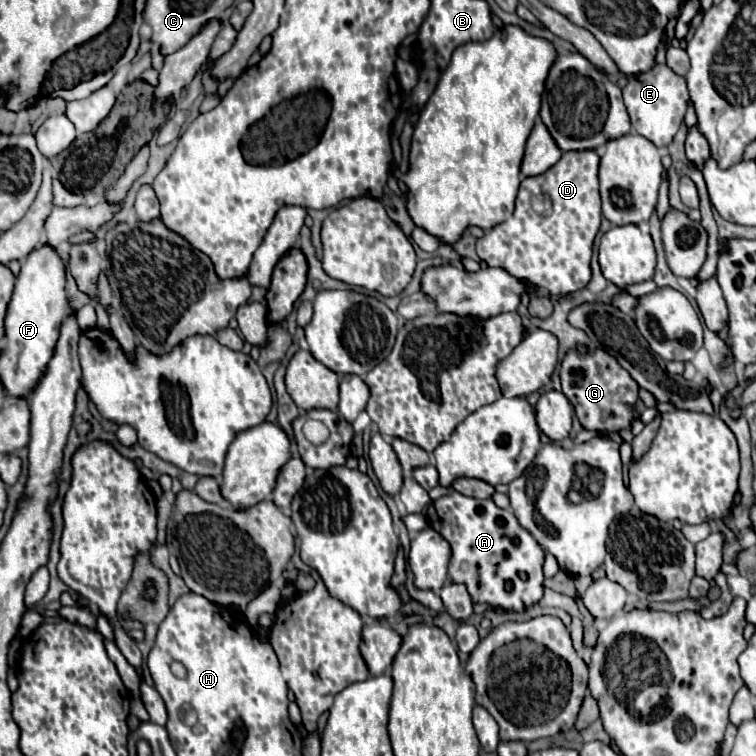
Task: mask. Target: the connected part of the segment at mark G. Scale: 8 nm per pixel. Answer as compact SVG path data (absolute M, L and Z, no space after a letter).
M576 346L568 350L560 362L560 382L562 392L570 400L584 430L608 434L632 426L636 416L634 404L638 402L640 386L622 366L618 366L614 356L606 354L604 350L588 350L586 346Z

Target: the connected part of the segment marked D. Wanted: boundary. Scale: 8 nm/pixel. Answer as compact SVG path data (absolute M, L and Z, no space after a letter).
M594 150L564 152L562 158L544 174L524 178L516 198L516 210L510 220L494 226L476 240L476 254L488 266L498 266L516 278L526 278L534 286L546 288L550 294L572 294L590 282L592 242L600 228L602 210L598 194L598 154Z

